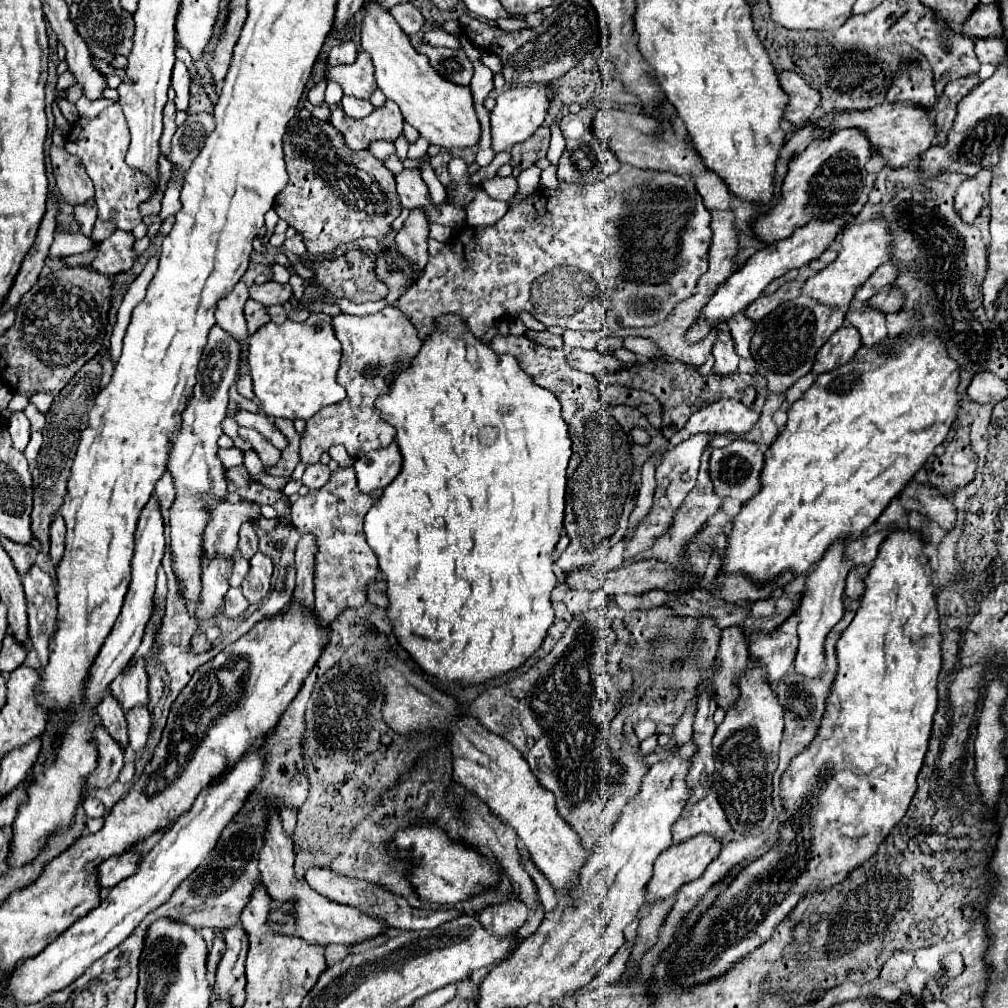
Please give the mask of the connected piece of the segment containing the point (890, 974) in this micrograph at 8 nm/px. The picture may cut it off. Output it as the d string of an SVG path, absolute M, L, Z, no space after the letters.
M896 952L882 968L880 978L888 980L888 982L900 982L906 978L908 970L914 964L914 954L912 952Z

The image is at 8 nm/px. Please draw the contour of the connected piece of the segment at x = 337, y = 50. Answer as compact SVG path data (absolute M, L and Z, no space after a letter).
M346 40L346 42L342 42L342 44L338 44L338 46L334 46L334 48L330 50L330 54L328 54L328 64L330 64L330 66L350 64L350 62L354 62L356 54L358 54L358 50L356 50L354 42Z

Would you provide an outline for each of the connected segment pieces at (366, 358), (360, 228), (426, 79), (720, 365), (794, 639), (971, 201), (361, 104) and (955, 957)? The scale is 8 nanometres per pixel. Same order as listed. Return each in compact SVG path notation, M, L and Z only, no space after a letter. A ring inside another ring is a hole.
M386 306L384 310L362 318L338 314L332 316L332 322L334 334L342 344L342 360L336 380L346 388L346 398L338 404L322 408L314 418L308 420L306 432L302 434L300 442L300 460L306 466L316 464L322 452L326 452L334 444L342 444L352 458L360 458L370 450L388 446L394 440L396 430L376 412L376 398L390 390L390 382L394 380L400 362L402 368L410 366L412 358L422 346L422 340L418 338L412 322L396 306ZM386 376L390 376L390 382Z
M294 116L284 134L284 160L288 170L288 184L277 195L274 210L302 236L310 256L332 254L340 244L350 244L360 236L374 236L382 240L386 234L390 234L390 226L400 212L394 174L368 150L350 150L344 144L342 134L332 124L320 122L314 116Z
M378 4L364 6L364 24L362 24L362 48L372 56L374 64L374 76L376 76L376 86L382 90L382 94L396 102L400 106L400 112L404 120L414 126L422 138L426 138L430 144L438 144L442 148L470 148L480 142L482 128L474 110L472 102L472 92L466 86L458 86L454 82L444 80L442 76L436 74L436 70L428 64L426 56L416 54L414 46L402 32L402 28L396 24L396 20L390 16L388 10L382 10Z
M720 332L714 346L712 346L712 356L714 356L714 374L734 374L738 370L738 354L734 352L734 340L730 338L730 332Z
M792 614L774 634L752 634L752 660L762 660L768 670L768 682L776 686L786 670L792 666L798 650L798 614Z
M978 178L964 180L956 190L956 210L966 222L974 222L974 218L984 208L984 192L986 186L978 182Z
M344 96L342 100L340 100L340 106L342 106L342 110L346 112L346 116L350 116L350 118L366 118L372 110L374 110L374 106L368 102L368 100L360 100L360 98L350 98L350 96Z
M950 952L946 954L942 960L940 960L940 968L942 968L942 974L946 980L950 978L956 978L964 972L964 962L962 962L962 956L958 952Z

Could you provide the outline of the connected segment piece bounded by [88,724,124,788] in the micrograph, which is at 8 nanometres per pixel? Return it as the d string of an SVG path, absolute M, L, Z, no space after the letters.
M102 724L96 726L94 738L98 744L98 768L88 776L88 788L106 788L116 782L116 776L124 766L124 752L118 742L110 738Z

